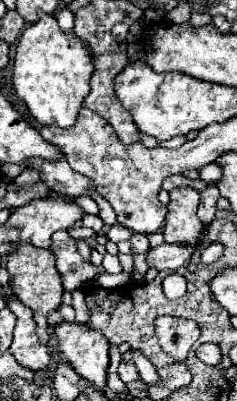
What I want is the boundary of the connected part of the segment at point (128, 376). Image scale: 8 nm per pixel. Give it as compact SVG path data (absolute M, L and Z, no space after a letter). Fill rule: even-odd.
M121 362L121 364L119 364L119 376L121 376L121 380L123 380L125 384L127 384L127 382L133 382L133 380L139 378L137 368L135 368L133 362Z

